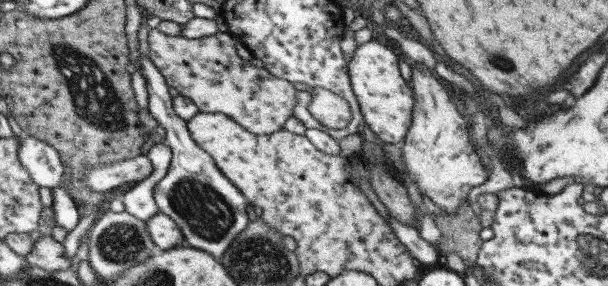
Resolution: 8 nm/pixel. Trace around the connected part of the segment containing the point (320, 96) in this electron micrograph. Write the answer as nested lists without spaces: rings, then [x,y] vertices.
[[[314,87],[308,89],[312,95],[309,112],[322,124],[330,128],[346,128],[352,120],[351,106],[348,101],[326,88]]]

